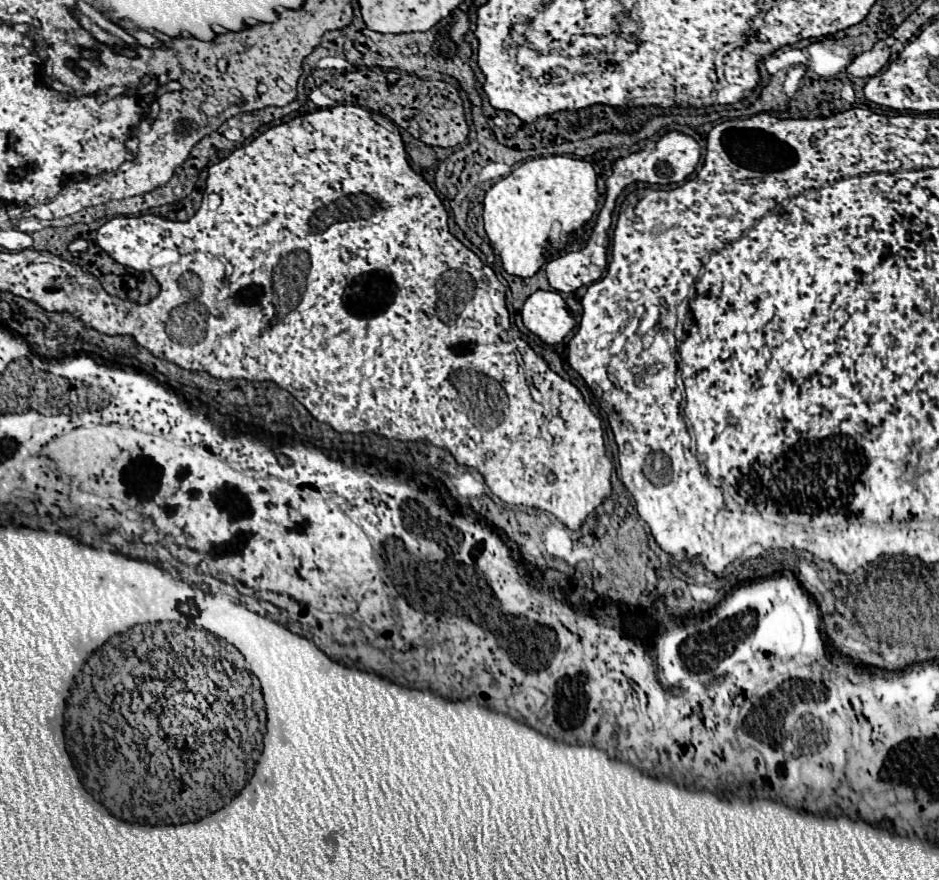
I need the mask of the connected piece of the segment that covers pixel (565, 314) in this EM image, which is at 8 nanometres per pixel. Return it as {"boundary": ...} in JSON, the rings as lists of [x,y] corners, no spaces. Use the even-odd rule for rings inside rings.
{"boundary":[[[557,291],[533,293],[521,309],[523,325],[547,345],[561,343],[575,327],[575,319],[567,303]]]}

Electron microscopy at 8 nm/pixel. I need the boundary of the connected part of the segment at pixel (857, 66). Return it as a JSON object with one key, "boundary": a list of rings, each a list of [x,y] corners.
{"boundary":[[[881,41],[867,53],[861,53],[853,59],[853,63],[847,67],[847,75],[851,77],[871,77],[879,73],[889,63],[891,51],[881,51]]]}

